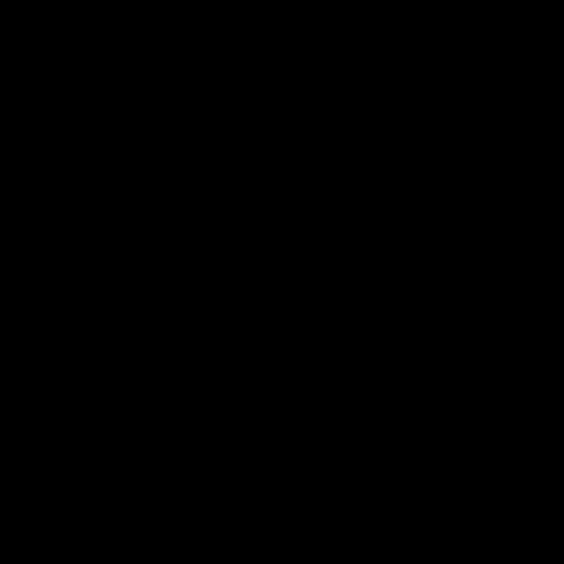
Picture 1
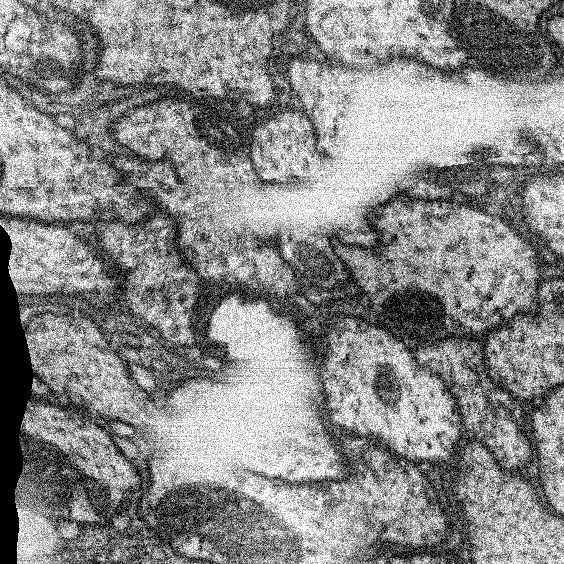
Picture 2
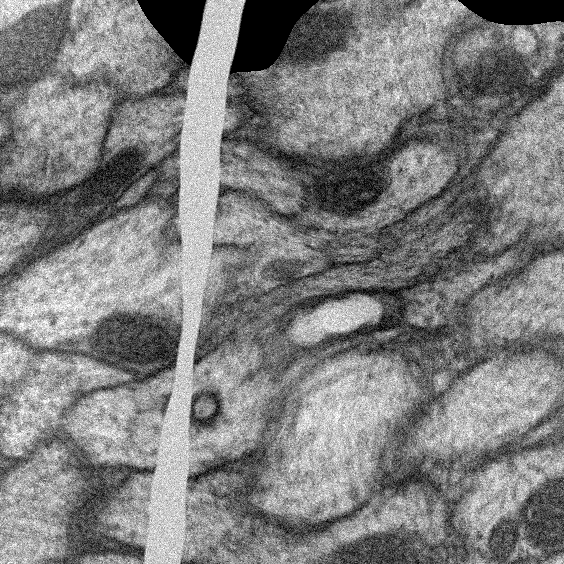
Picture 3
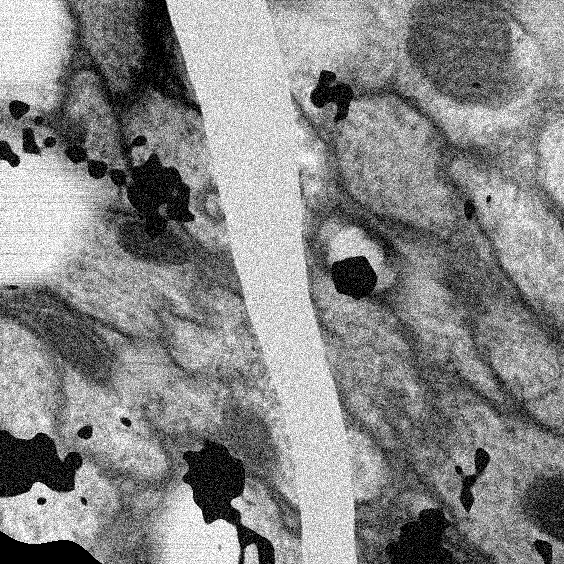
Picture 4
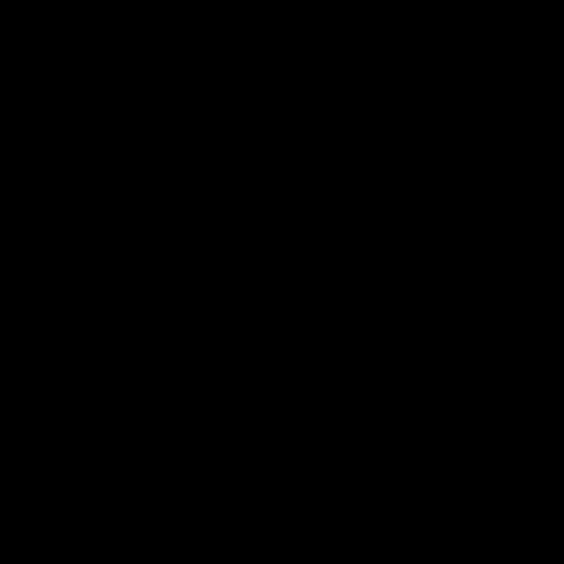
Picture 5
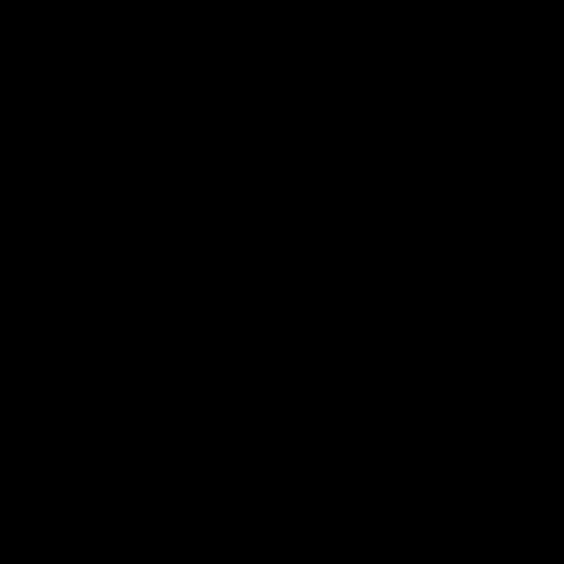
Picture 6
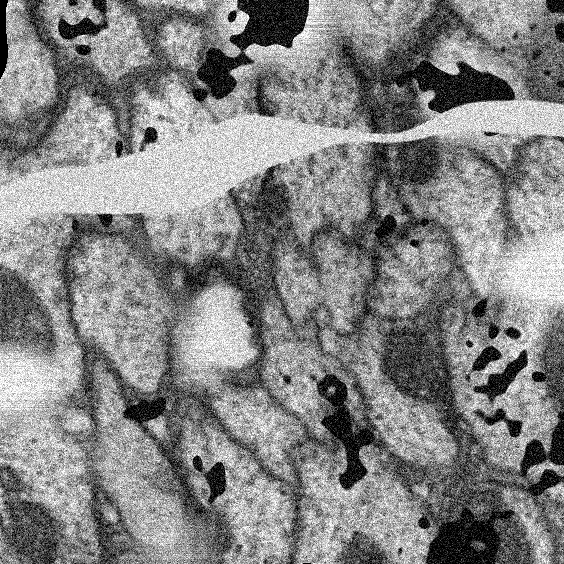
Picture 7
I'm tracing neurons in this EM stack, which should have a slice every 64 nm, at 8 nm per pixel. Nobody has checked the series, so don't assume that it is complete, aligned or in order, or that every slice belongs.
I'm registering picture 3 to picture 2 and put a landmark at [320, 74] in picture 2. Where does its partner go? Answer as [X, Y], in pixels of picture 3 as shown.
[174, 99]

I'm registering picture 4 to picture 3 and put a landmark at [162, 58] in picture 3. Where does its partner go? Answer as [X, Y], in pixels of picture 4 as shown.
[106, 523]

